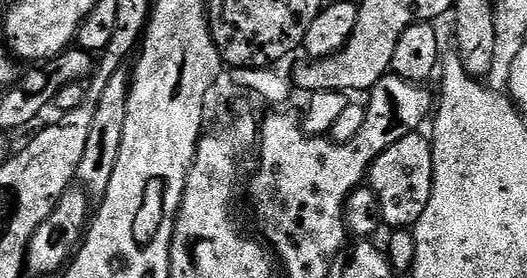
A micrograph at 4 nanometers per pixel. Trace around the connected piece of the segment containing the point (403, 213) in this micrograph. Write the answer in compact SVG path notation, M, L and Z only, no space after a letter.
M423 133L407 135L392 147L387 147L375 159L369 172L369 185L379 199L379 218L391 229L414 228L415 222L425 213L425 205L431 200L433 153L431 139Z

